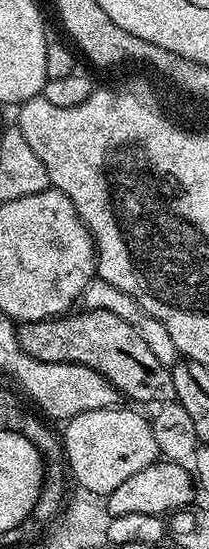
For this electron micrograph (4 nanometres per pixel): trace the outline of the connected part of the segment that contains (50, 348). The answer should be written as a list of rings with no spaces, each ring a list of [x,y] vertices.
[[[85,309],[81,314],[77,311],[70,312],[68,315],[62,315],[52,318],[48,321],[27,321],[17,329],[17,338],[21,344],[21,350],[27,355],[31,355],[36,361],[43,363],[79,363],[83,367],[91,367],[99,371],[99,375],[106,377],[117,389],[118,394],[130,397],[133,401],[153,401],[152,403],[173,403],[176,402],[175,383],[173,382],[172,372],[166,366],[151,355],[147,343],[119,315],[111,315],[109,311],[102,309]]]

